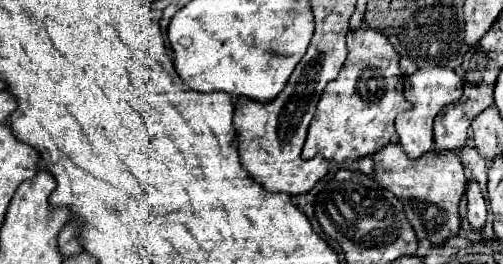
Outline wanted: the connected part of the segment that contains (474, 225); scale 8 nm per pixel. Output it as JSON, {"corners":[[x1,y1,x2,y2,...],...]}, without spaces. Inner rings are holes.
{"corners":[[477,182,469,184,467,200,469,200,467,202,467,220,469,220,469,226,471,226,471,230,481,232,485,228,485,222,487,222,487,204,485,204,485,198,483,198]]}

